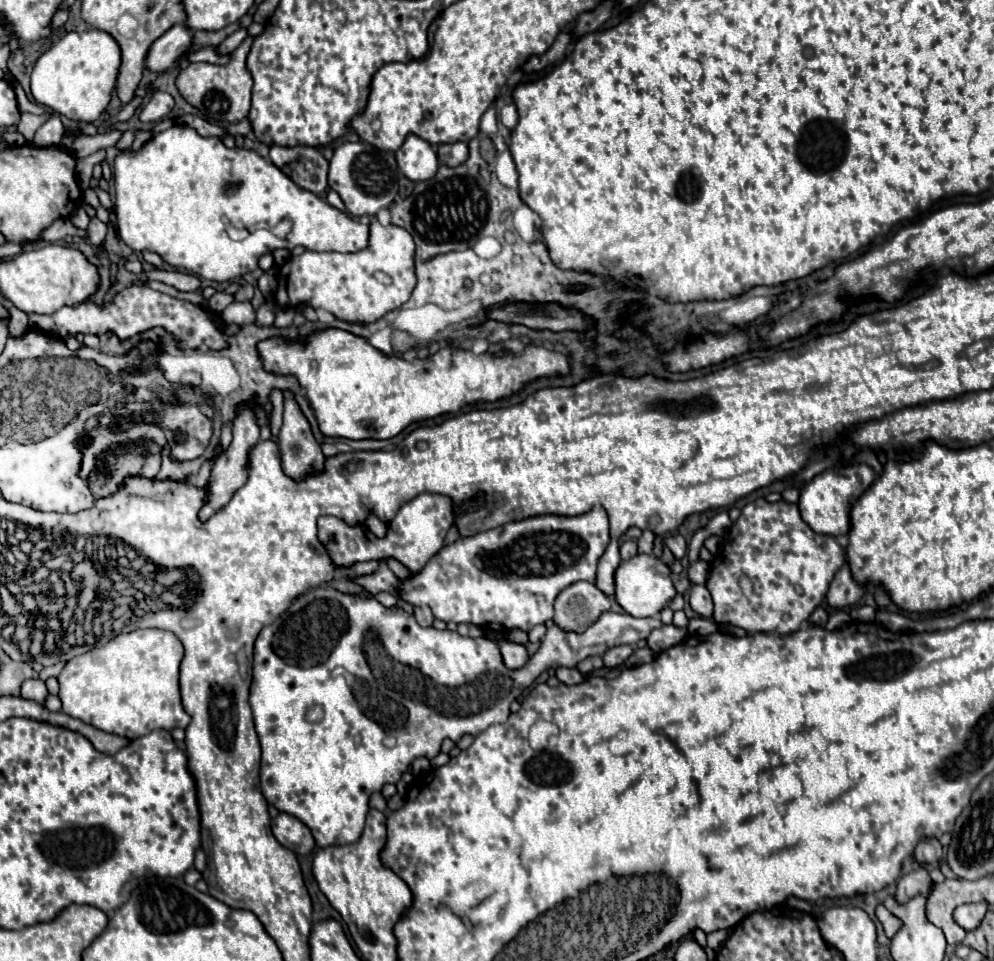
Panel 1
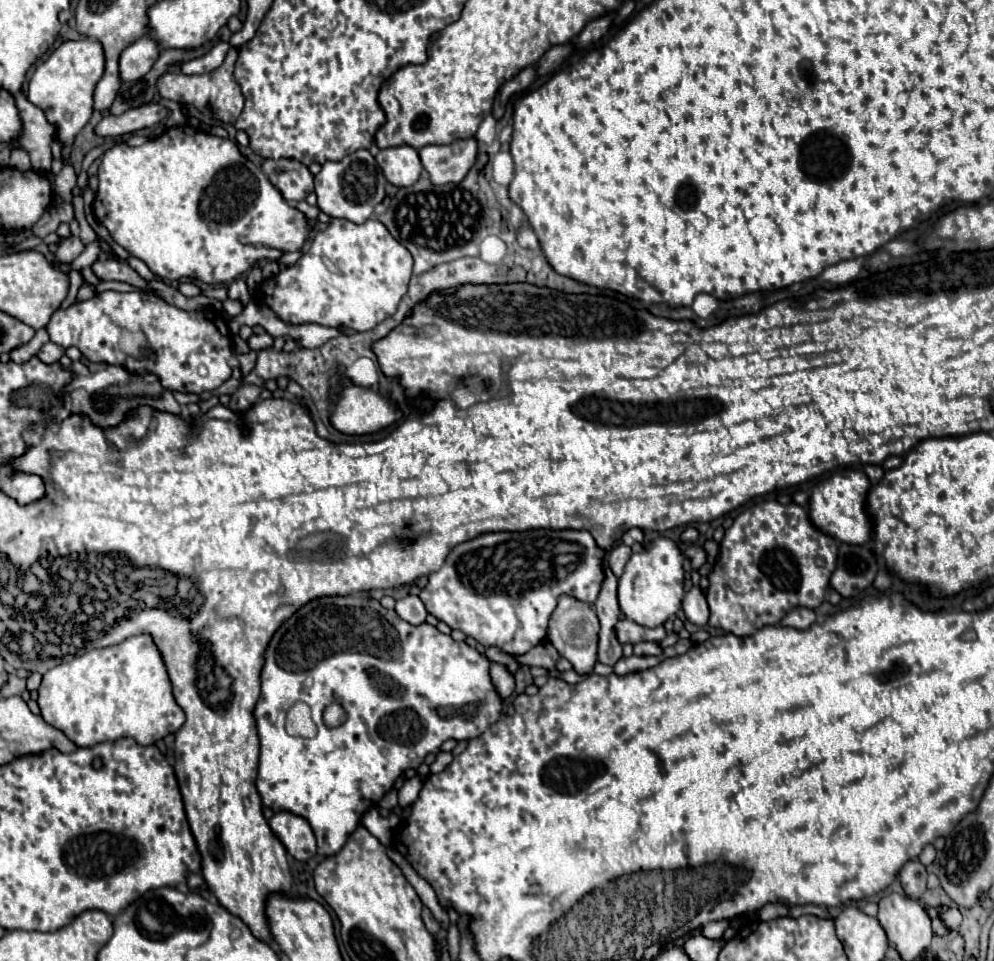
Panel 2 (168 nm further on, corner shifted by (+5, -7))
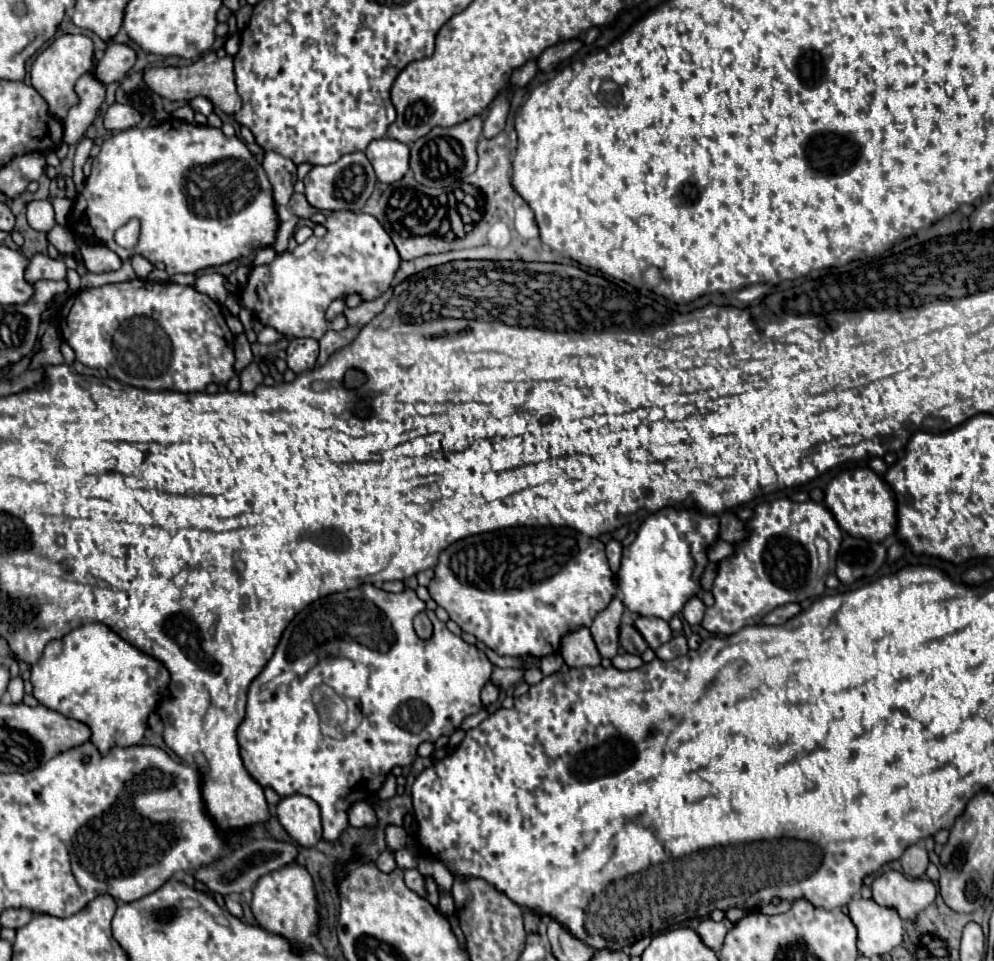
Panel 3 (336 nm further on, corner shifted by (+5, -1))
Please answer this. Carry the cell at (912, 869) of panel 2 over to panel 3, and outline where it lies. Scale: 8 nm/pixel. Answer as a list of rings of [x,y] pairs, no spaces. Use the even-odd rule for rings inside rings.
[[[911,845],[903,857],[901,857],[901,865],[903,865],[903,871],[913,877],[913,879],[919,879],[925,875],[925,869],[929,865],[929,859],[927,859],[927,851],[923,845]]]

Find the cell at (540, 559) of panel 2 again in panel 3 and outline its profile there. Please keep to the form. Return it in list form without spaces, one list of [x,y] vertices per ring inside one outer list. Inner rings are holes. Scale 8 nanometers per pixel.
[[[511,527],[511,529],[497,529],[497,531],[489,531],[489,533],[479,533],[479,535],[471,535],[465,539],[455,541],[453,545],[449,545],[447,549],[443,549],[443,553],[439,555],[439,563],[435,567],[435,577],[429,583],[429,593],[431,597],[437,601],[437,605],[441,605],[449,617],[467,633],[475,635],[479,641],[483,641],[489,649],[493,649],[499,655],[511,655],[511,657],[545,657],[551,653],[559,651],[561,639],[571,633],[577,631],[581,627],[589,627],[591,621],[595,619],[595,615],[599,611],[603,611],[611,599],[617,595],[617,587],[615,587],[615,579],[613,573],[607,565],[607,557],[605,557],[605,545],[599,539],[581,535],[575,529],[567,529],[567,527]]]

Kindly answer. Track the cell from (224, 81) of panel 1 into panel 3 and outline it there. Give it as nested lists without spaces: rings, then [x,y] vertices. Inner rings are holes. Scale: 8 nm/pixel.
[[[215,51],[205,53],[199,61],[187,67],[153,67],[143,73],[143,81],[149,89],[159,93],[171,101],[191,101],[195,97],[207,97],[215,107],[223,113],[235,115],[241,109],[241,97],[235,89],[235,75],[233,75],[233,57],[217,57]]]

